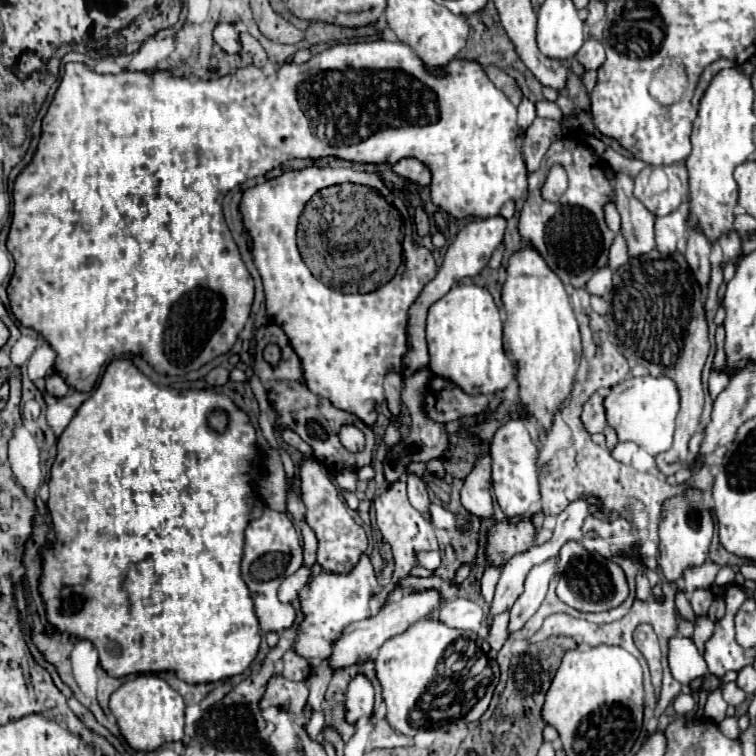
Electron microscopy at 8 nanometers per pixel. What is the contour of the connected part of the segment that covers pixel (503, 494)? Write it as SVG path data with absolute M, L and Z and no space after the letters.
M519 418L505 422L491 442L493 460L493 488L495 498L505 516L521 516L535 512L539 506L539 484L537 484L537 448L527 434L527 428Z

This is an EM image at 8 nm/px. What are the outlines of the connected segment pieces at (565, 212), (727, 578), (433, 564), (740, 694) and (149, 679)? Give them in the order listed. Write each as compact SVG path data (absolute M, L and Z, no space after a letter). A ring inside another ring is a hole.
M573 138L553 142L545 154L545 162L541 162L539 170L529 174L529 196L521 208L519 234L527 246L533 246L543 256L547 266L561 278L563 284L585 288L589 278L607 266L615 234L605 224L603 204L609 200L611 190L613 180L611 174L605 172L601 160L589 152L587 144ZM553 164L561 164L569 176L569 188L559 202L547 202L539 192Z
M723 566L723 568L719 570L719 574L717 574L715 584L721 586L721 588L727 588L727 586L733 584L733 580L735 580L735 572L733 572L733 568L731 568L731 566Z
M429 552L429 554L417 554L417 564L421 568L427 568L427 570L437 570L439 564L441 564L441 558L439 558L439 552Z
M727 682L723 686L723 698L727 704L733 704L733 706L739 706L743 700L745 700L745 692L735 684L735 682Z
M141 674L133 680L127 680L119 690L111 694L109 710L117 718L117 726L123 738L137 752L151 752L167 742L177 742L183 738L185 726L183 698L165 680L153 674Z

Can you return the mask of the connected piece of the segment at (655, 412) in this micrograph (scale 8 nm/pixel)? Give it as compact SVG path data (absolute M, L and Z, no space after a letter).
M643 376L643 378L627 378L613 386L603 400L607 424L619 436L619 442L635 442L649 454L657 456L665 452L673 442L675 430L675 416L679 412L679 390L675 382L667 376Z

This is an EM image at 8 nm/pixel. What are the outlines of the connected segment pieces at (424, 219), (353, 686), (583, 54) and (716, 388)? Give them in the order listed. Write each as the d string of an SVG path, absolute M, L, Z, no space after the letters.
M423 208L415 210L415 228L419 236L427 236L429 234L429 216L423 212Z
M357 674L345 692L345 720L355 724L359 718L369 716L373 712L373 698L371 682L363 674Z
M587 38L581 50L575 54L575 60L585 68L585 70L597 70L605 62L605 50L603 44L595 38Z
M711 370L711 376L709 376L709 394L711 398L717 398L719 392L729 384L729 374L727 372L715 372Z

